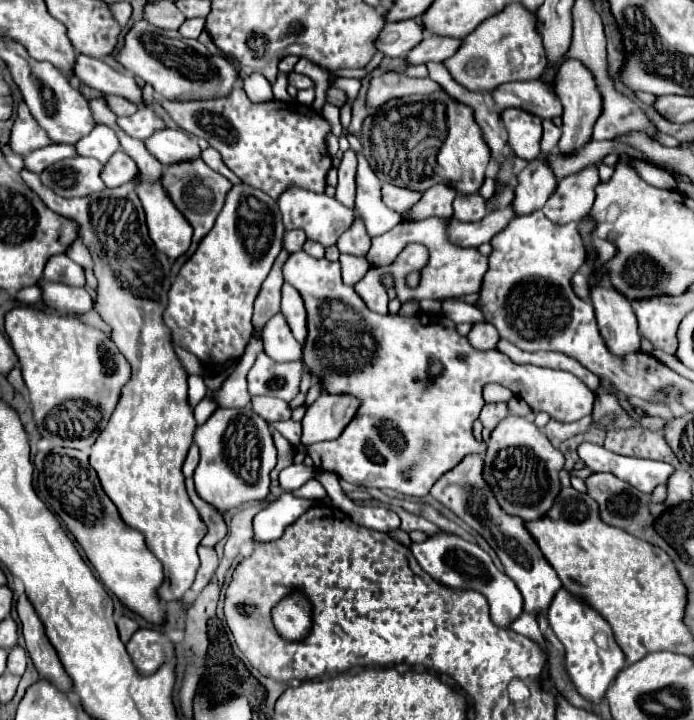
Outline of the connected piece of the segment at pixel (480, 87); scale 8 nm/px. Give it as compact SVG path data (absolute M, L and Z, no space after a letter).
M508 5L502 13L482 21L468 37L462 39L458 51L444 61L452 79L474 93L490 93L498 85L512 81L540 79L546 67L546 57L534 19L536 15L528 13L522 5Z

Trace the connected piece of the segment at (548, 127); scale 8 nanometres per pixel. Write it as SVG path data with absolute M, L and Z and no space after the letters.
M544 121L544 135L542 135L542 153L548 155L556 149L560 141L560 129L552 121Z

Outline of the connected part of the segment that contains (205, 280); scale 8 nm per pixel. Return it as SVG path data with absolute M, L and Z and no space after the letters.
M246 183L234 185L224 201L220 215L216 217L210 233L200 241L196 253L176 275L168 291L168 307L164 311L164 323L172 333L174 345L196 355L206 367L224 365L242 357L244 347L252 335L252 303L260 291L262 281L268 277L278 253L282 251L284 225L278 205L272 197Z

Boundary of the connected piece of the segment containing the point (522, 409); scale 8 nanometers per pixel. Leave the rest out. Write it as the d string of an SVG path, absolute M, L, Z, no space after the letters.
M512 397L512 399L510 399L506 405L508 405L508 409L510 409L510 411L508 411L510 415L518 415L518 417L530 417L528 405L526 405L524 401L520 401L518 397Z

